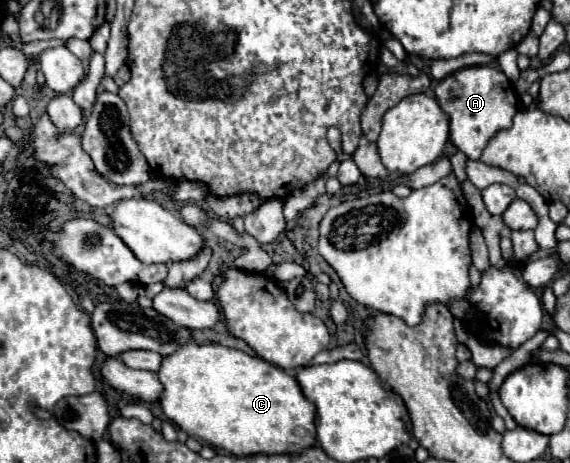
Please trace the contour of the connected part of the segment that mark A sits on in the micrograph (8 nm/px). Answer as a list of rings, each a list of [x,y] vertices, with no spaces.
[[[473,65],[451,73],[437,83],[433,95],[449,119],[451,143],[469,159],[479,159],[489,139],[497,131],[511,127],[511,119],[519,107],[519,97],[513,83],[505,77],[503,71],[491,65]]]

